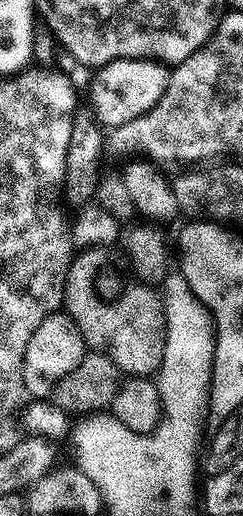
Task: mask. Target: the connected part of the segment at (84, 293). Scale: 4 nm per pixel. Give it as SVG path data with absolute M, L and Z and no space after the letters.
M89 248L80 251L72 259L63 287L65 311L73 318L77 330L81 330L90 351L101 352L109 357L119 367L120 373L151 378L158 373L167 352L167 317L163 301L154 287L132 278L128 269L119 265L119 260L113 253L111 248Z

